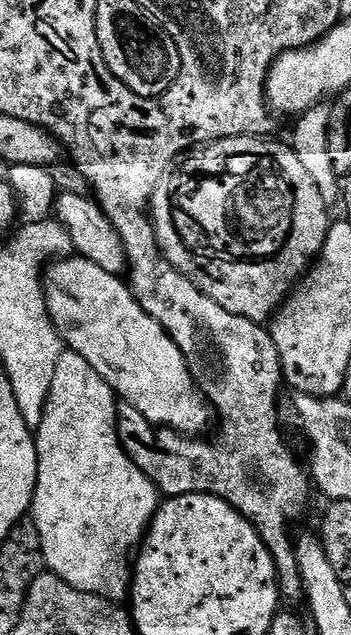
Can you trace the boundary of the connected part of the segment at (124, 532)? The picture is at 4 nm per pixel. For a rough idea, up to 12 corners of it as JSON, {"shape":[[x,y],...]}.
{"shape":[[76,351],[35,428],[47,570],[112,603],[162,499]]}

